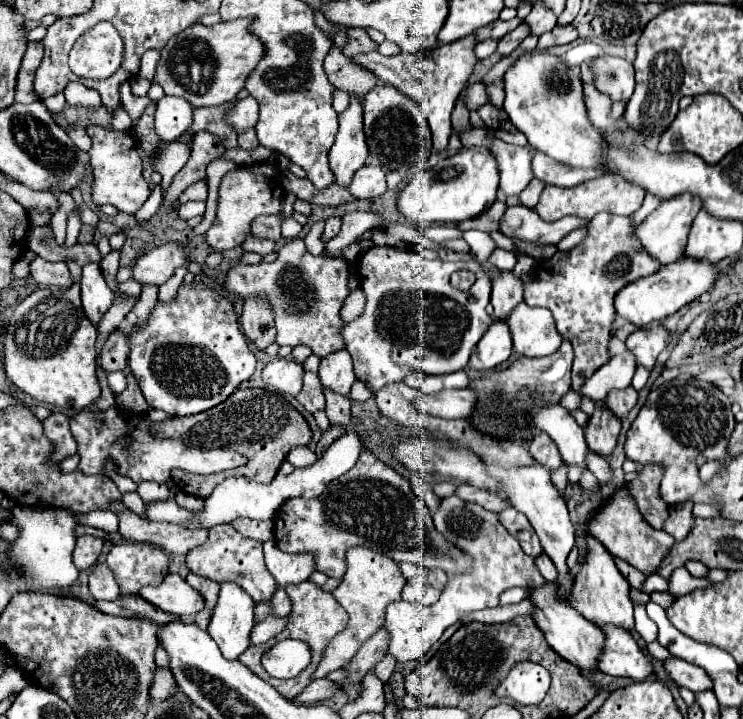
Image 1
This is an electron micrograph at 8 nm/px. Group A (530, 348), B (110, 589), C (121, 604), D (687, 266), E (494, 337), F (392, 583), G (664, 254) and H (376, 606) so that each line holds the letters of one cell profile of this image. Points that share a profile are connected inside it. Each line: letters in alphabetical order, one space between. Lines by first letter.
A
B
C
D
E
F H
G

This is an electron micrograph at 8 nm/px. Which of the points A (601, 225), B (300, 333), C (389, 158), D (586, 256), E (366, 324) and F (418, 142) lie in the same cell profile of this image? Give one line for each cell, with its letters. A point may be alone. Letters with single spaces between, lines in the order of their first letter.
A D
B
C F
E

